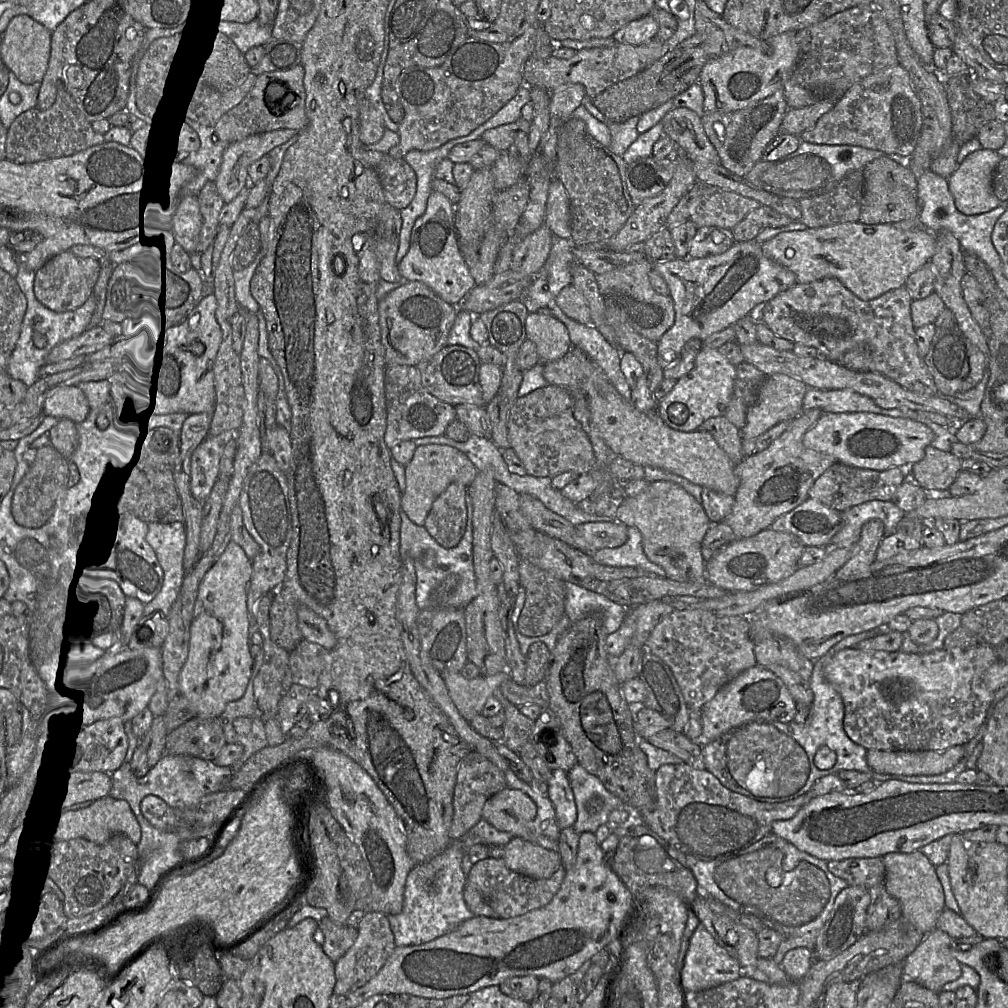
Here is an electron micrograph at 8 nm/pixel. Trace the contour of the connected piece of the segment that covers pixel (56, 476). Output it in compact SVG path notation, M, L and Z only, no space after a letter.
M49 443L37 449L35 460L29 464L12 498L11 512L17 524L27 528L39 528L47 523L53 514L57 497L67 488L68 462Z

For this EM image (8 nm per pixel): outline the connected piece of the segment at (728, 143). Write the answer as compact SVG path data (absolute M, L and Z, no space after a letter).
M784 89L733 112L704 113L702 125L717 151L720 164L731 173L745 177L764 155L767 146L781 133L782 120L788 110Z

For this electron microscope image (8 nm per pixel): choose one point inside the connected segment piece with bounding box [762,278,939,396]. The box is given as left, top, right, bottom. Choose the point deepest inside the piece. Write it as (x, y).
(824, 314)

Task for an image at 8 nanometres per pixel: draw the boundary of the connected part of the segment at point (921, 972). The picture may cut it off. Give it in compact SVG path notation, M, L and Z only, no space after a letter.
M934 929L903 962L904 980L910 979L940 993L942 987L962 974L961 963L952 955L952 938Z

